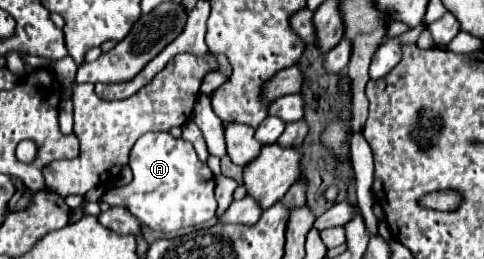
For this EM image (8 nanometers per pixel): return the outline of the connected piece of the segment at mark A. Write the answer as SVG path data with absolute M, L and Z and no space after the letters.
M148 132L142 138L138 138L138 142L134 144L132 152L130 152L130 166L134 172L134 180L124 186L124 188L116 188L112 192L108 192L108 204L120 204L120 206L128 206L128 210L148 228L156 230L156 232L174 232L174 238L184 236L196 230L205 230L217 224L218 219L218 202L214 198L214 174L208 168L206 162L202 162L192 146L192 142L184 140L184 138L174 138L168 132Z

